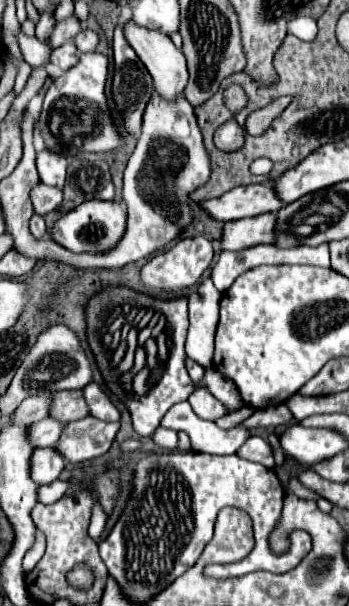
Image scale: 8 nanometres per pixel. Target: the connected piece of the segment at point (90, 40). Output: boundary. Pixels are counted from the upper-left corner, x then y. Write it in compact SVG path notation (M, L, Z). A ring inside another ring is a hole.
M81 30L73 38L73 44L79 48L79 52L93 52L97 48L97 42L99 42L99 36L91 30Z

